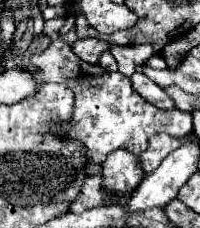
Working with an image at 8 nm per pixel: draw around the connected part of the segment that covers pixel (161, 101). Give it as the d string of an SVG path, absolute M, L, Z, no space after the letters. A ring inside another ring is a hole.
M135 72L131 76L131 82L133 82L133 88L151 104L155 104L157 108L163 108L163 110L173 110L175 108L175 102L167 96L167 92L157 86L153 80L149 80L145 74L139 74Z

